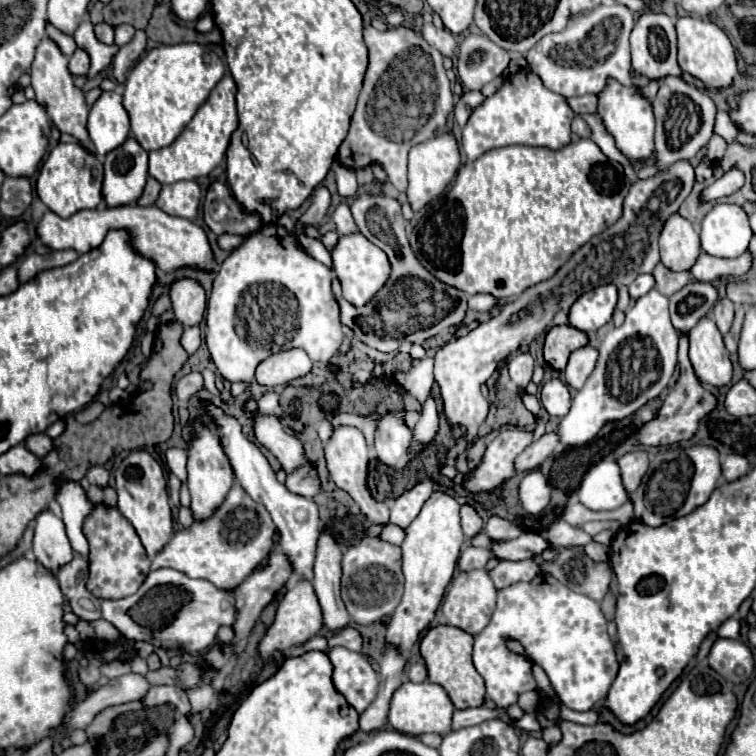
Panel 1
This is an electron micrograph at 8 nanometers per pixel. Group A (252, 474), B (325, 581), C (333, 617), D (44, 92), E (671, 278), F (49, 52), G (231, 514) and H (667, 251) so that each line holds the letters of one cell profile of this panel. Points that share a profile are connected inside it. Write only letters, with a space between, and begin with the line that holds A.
A
B C
D F
E
G
H

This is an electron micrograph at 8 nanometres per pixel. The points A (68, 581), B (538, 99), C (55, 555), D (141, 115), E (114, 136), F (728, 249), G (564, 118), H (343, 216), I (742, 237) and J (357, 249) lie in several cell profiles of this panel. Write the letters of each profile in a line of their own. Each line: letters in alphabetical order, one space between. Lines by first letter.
A
B G
C
D
E
F I
H
J

